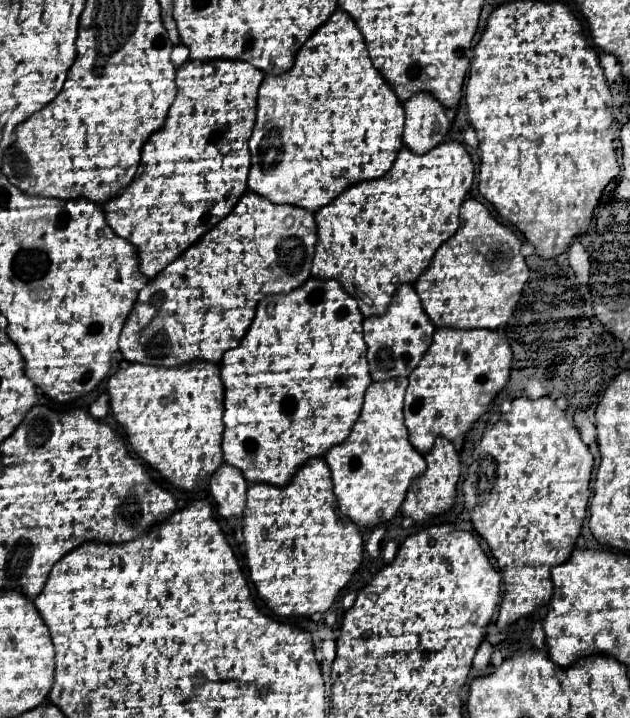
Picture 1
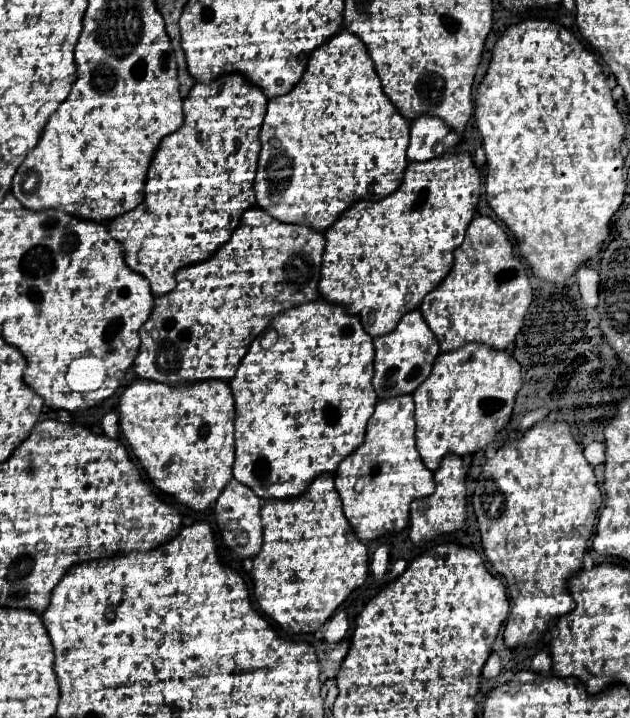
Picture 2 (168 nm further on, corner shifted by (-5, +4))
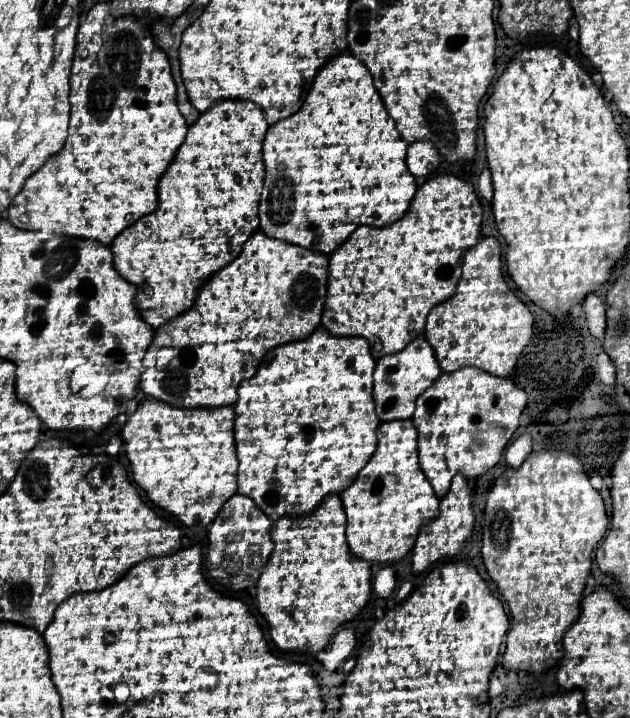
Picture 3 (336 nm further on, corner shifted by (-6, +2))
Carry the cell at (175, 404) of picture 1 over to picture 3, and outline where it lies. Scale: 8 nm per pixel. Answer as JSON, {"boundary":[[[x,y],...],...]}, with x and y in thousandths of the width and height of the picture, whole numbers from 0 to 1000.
{"boundary":[[[229,558],[219,564],[194,597],[197,628],[206,642],[210,667],[232,687],[232,692],[254,709],[283,720],[305,740],[317,740],[333,731],[349,706],[375,687],[375,617],[371,610],[371,567],[362,570],[311,570],[311,575],[286,575],[286,570],[267,570],[254,558]]]}

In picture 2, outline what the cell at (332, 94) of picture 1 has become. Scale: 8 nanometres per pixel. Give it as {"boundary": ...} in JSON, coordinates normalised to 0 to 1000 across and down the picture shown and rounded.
{"boundary":[[[544,38],[535,49],[529,49],[522,57],[516,57],[510,65],[503,65],[494,74],[478,113],[456,132],[443,132],[443,135],[427,138],[424,160],[421,160],[417,174],[414,174],[411,196],[414,196],[414,213],[411,213],[411,233],[408,233],[408,247],[405,247],[408,286],[449,311],[475,311],[475,313],[500,316],[503,322],[516,322],[538,302],[538,297],[548,294],[557,283],[563,283],[576,274],[579,277],[605,277],[608,272],[617,272],[621,266],[627,266],[627,260],[633,260],[633,255],[640,249],[640,238],[646,233],[643,210],[649,202],[649,169],[640,160],[633,160],[627,146],[611,132],[611,127],[605,121],[605,110],[602,110],[595,91],[583,74],[579,60],[570,52],[563,52],[563,46],[557,46],[554,40]]]}

